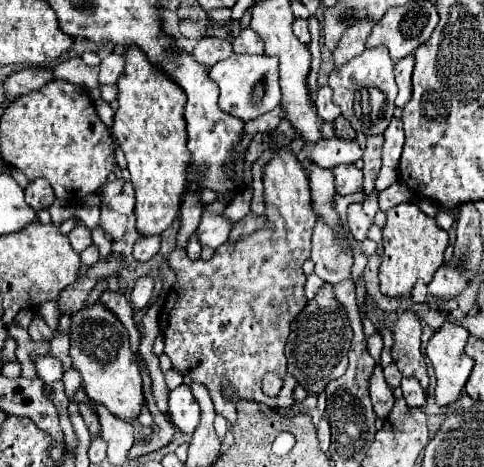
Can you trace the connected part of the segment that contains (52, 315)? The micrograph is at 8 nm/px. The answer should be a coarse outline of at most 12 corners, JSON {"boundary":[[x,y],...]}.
{"boundary":[[54,301],[38,307],[46,325],[56,331],[60,309]]}

